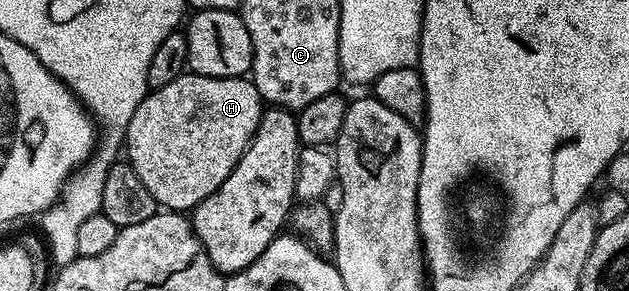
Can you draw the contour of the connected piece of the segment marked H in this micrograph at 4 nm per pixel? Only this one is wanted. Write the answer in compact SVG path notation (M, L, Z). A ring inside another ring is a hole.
M186 73L175 77L171 85L154 87L145 100L135 109L135 117L131 117L129 128L125 130L124 150L129 150L128 163L139 173L139 181L155 197L158 208L178 213L192 212L235 169L235 165L243 157L257 132L261 120L263 100L253 84L252 78L224 79L223 77L207 77Z

